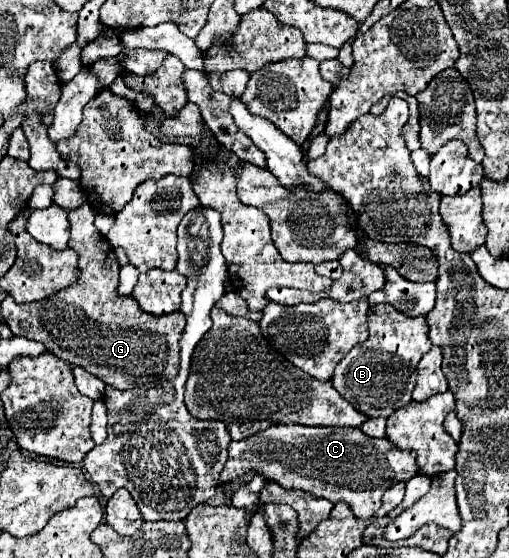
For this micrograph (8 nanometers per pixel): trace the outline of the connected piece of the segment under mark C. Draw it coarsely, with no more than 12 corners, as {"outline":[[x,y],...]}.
{"outline":[[272,424],[232,440],[222,482],[254,470],[358,518],[418,472],[360,428]]}

